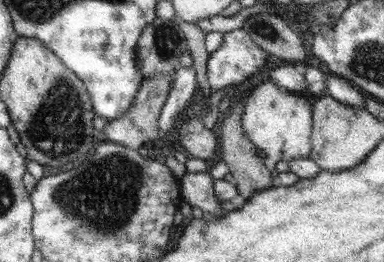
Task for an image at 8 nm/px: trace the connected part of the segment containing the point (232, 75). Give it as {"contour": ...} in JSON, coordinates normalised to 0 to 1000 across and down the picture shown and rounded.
{"contour":[[[602,115],[583,126],[583,160],[542,221],[542,321],[573,344],[615,328],[646,294],[677,279],[698,229],[693,195],[672,179],[648,118]]]}

